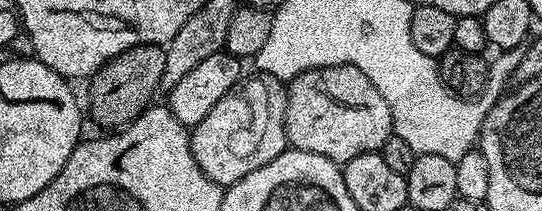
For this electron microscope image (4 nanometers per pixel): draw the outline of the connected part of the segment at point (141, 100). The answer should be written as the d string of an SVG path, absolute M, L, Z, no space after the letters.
M139 44L122 54L118 54L109 62L104 64L90 78L92 84L88 88L88 100L92 103L92 116L96 120L105 120L108 124L115 126L127 126L136 117L144 113L145 108L153 103L152 95L159 93L160 83L162 82L162 72L166 66L164 57L165 49L159 44Z

